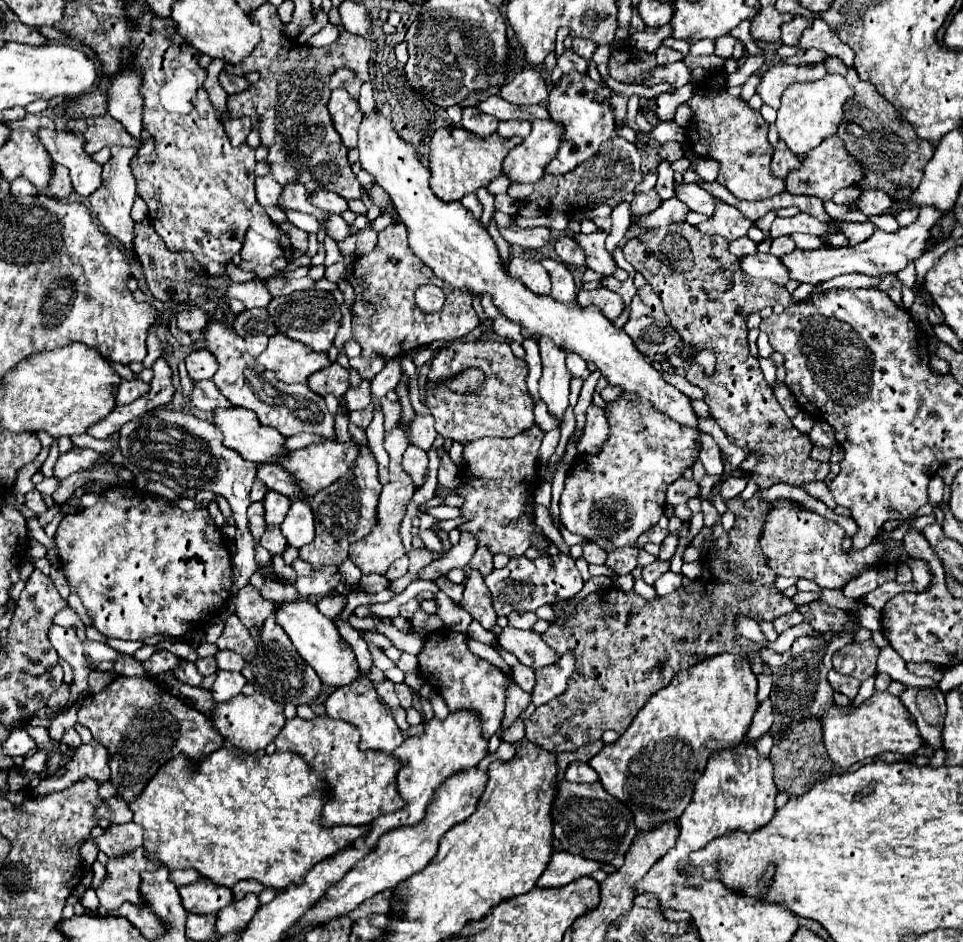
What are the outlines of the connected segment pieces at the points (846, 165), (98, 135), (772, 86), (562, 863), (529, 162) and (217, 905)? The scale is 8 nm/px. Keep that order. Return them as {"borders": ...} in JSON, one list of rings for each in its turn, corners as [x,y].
{"borders":[[[[835,135],[835,137],[825,139],[817,149],[813,149],[813,153],[809,153],[809,157],[803,159],[803,167],[797,169],[797,173],[789,173],[789,177],[785,179],[785,183],[787,183],[787,191],[793,193],[793,195],[815,195],[815,197],[827,201],[839,189],[857,185],[861,179],[863,179],[861,167],[847,153],[843,141]]],[[[101,117],[97,121],[73,121],[67,123],[67,131],[71,133],[81,133],[85,137],[85,149],[89,149],[89,153],[97,153],[103,147],[136,147],[139,148],[144,140],[134,140],[134,138],[125,133],[125,127],[115,121],[113,117]]],[[[775,63],[773,67],[769,67],[763,77],[761,83],[757,85],[757,93],[763,99],[763,103],[767,103],[773,109],[779,109],[779,99],[781,93],[799,81],[817,81],[825,77],[825,67],[823,63],[815,63],[815,65],[787,65],[787,63]]],[[[553,851],[549,865],[543,871],[543,875],[539,877],[537,885],[541,885],[541,887],[561,887],[561,885],[567,885],[569,881],[573,881],[575,877],[595,873],[603,865],[605,863],[585,859],[585,857],[577,857],[577,855],[569,855],[565,851]]],[[[535,119],[531,135],[509,151],[503,171],[511,181],[535,183],[545,175],[547,163],[557,155],[565,139],[565,125],[549,119]]],[[[209,879],[197,881],[187,887],[179,887],[179,895],[183,899],[183,907],[187,909],[187,913],[197,913],[197,915],[219,913],[221,909],[235,903],[233,891],[229,887],[217,885]]]]}

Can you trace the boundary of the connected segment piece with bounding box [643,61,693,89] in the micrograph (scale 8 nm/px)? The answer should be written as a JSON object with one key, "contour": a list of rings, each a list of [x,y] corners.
{"contour":[[[677,61],[677,63],[665,65],[665,67],[655,67],[651,77],[643,85],[651,87],[651,85],[657,85],[657,83],[665,81],[665,83],[669,83],[669,85],[679,89],[679,87],[687,85],[691,79],[693,79],[693,69],[689,69],[685,65],[685,61]]]}

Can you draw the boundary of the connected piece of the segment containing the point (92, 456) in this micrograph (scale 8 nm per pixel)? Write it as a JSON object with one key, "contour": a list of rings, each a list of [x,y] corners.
{"contour":[[[73,447],[71,451],[59,455],[59,459],[55,463],[55,477],[57,479],[67,479],[75,471],[89,469],[97,459],[99,459],[99,453],[97,451]]]}

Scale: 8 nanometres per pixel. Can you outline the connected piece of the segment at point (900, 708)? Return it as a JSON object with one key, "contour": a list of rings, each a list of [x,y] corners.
{"contour":[[[875,691],[873,697],[859,705],[857,709],[835,705],[833,709],[829,709],[829,713],[825,713],[821,725],[827,753],[831,761],[841,769],[847,769],[855,761],[871,759],[883,751],[911,755],[923,745],[911,713],[905,709],[899,697],[893,697],[887,691],[883,693]]]}

